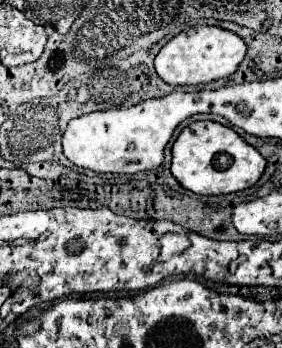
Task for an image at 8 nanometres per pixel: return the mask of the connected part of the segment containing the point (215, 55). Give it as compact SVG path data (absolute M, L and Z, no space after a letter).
M194 26L178 36L174 36L154 58L154 68L158 76L172 86L182 86L182 84L206 84L218 78L228 78L234 74L244 60L246 54L246 44L244 40L224 28L216 26Z

